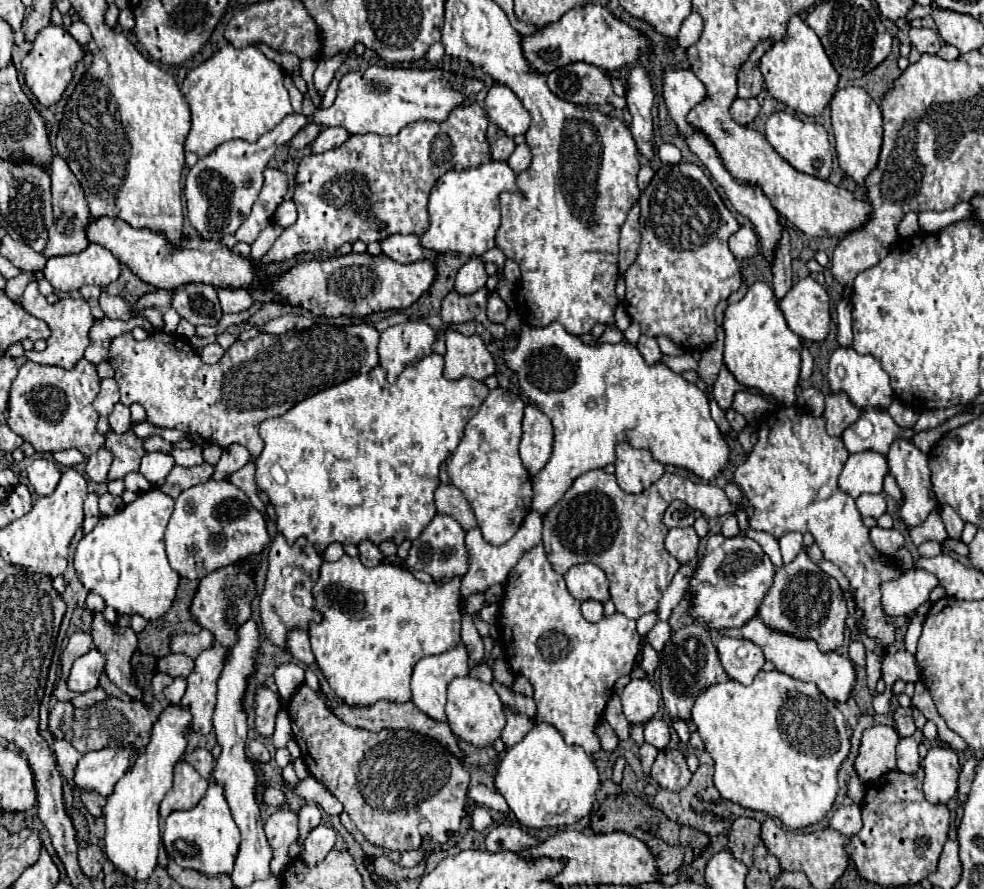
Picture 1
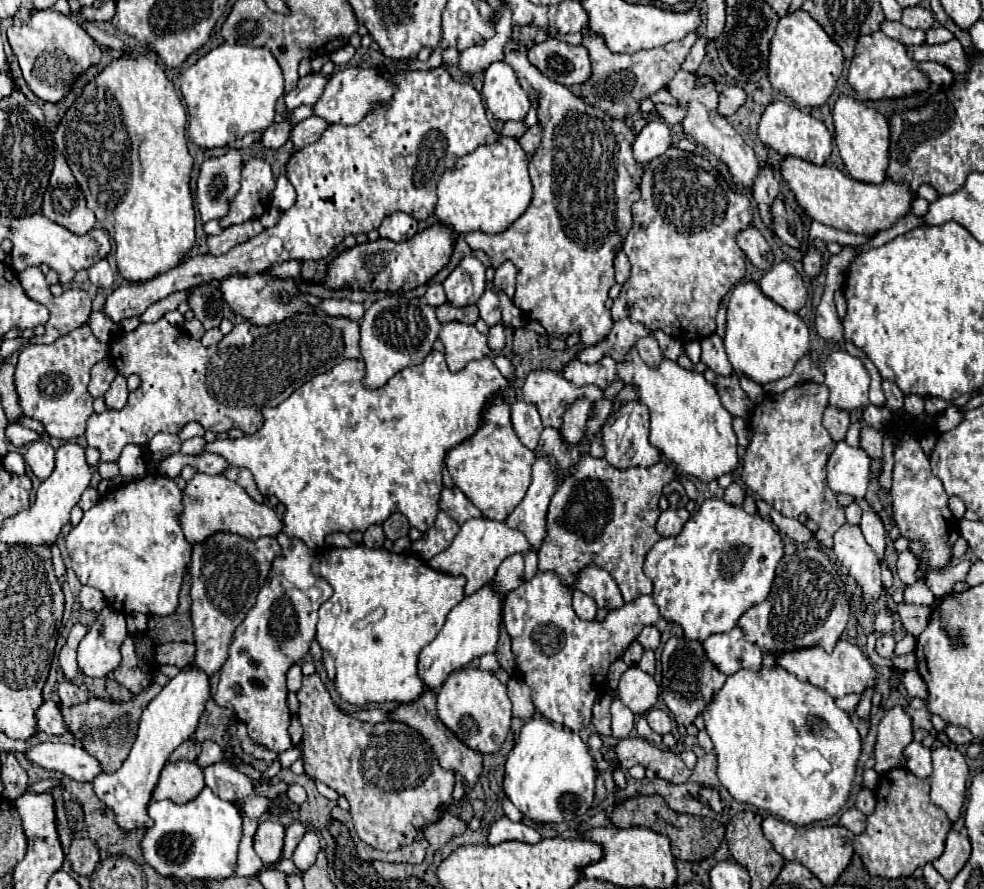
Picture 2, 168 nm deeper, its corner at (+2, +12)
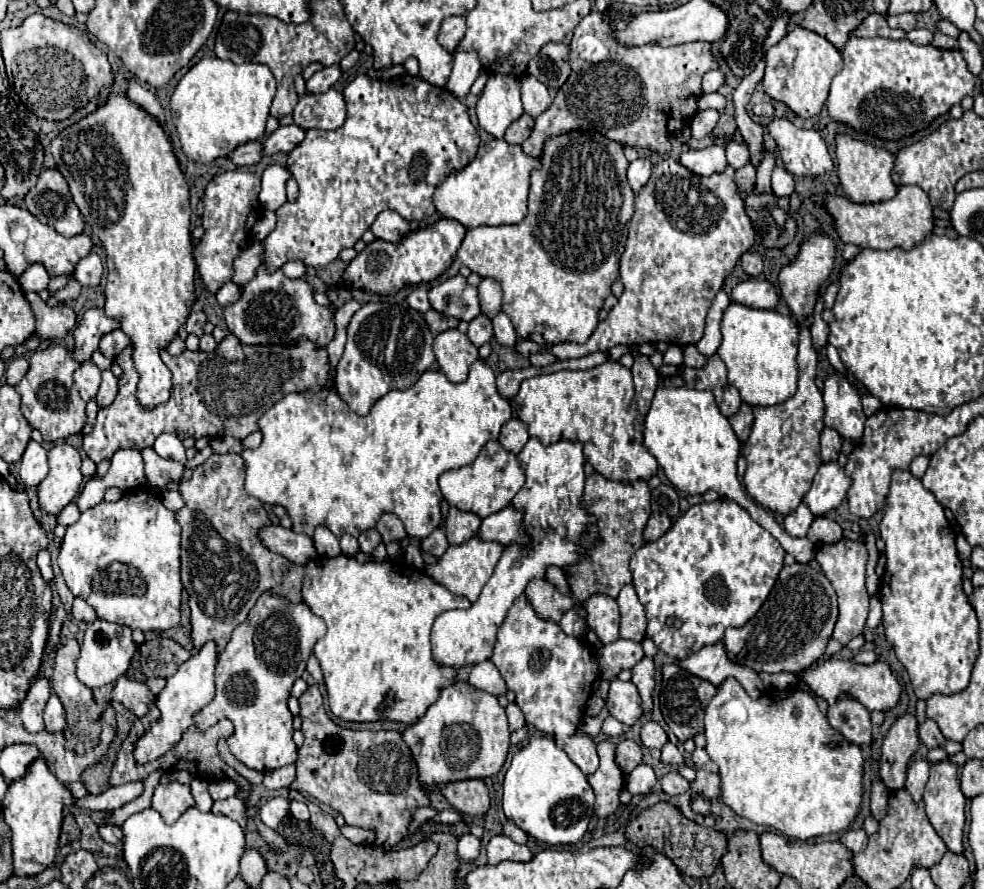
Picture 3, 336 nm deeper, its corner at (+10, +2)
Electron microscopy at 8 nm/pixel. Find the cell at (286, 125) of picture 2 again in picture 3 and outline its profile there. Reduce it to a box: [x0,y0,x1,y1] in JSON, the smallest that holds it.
[229,142,261,166]

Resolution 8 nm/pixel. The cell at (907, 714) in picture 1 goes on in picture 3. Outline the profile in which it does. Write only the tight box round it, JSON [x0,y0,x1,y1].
[919,720,947,748]

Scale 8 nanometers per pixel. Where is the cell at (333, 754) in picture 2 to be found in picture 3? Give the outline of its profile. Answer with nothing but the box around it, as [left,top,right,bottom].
[291,686,429,850]

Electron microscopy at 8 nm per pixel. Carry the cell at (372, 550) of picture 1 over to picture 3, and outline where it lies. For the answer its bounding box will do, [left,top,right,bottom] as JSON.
[359,528,381,554]

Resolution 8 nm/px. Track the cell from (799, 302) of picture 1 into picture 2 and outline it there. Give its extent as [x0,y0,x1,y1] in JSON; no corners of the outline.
[759,262,807,312]

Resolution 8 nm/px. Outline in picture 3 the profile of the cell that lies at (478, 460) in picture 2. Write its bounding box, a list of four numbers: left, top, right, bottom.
[439,442,525,518]

